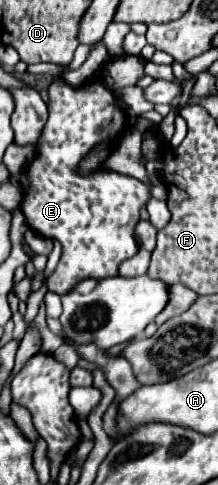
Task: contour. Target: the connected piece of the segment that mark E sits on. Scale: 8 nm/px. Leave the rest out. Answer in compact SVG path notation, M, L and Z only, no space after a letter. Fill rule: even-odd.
M57 78L49 86L49 120L39 138L39 152L27 170L31 186L21 202L29 226L45 238L59 240L63 246L57 270L47 280L49 292L61 296L69 294L73 284L81 280L109 278L117 274L123 260L139 250L133 230L139 222L139 210L149 200L151 186L107 170L99 170L91 178L77 176L81 158L95 144L119 136L125 120L125 110L101 82L73 88Z

